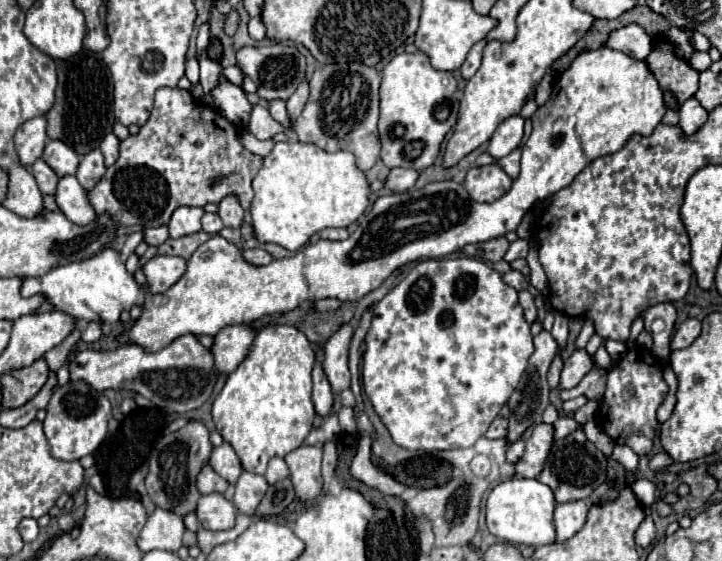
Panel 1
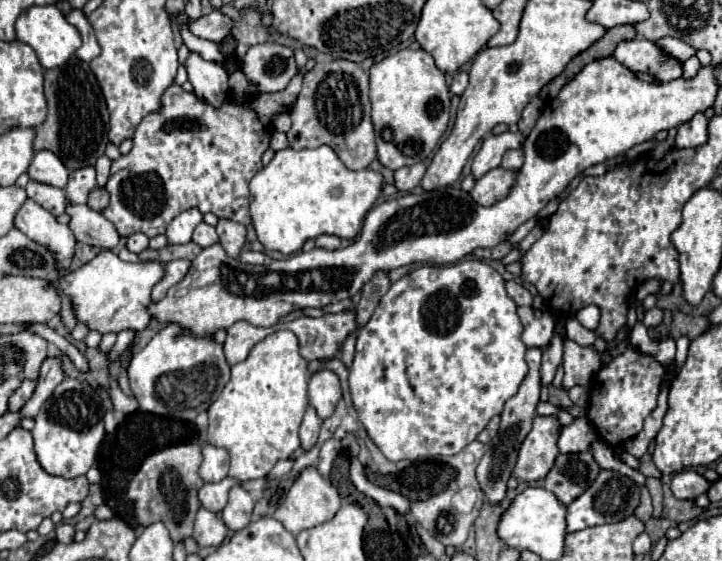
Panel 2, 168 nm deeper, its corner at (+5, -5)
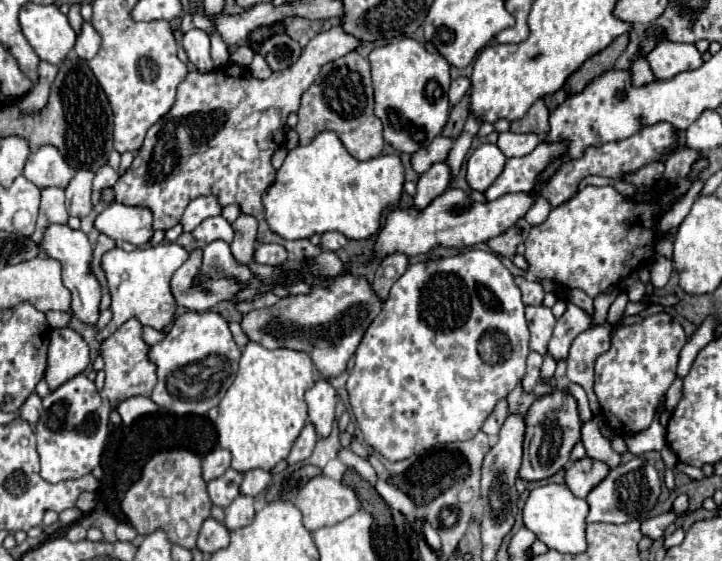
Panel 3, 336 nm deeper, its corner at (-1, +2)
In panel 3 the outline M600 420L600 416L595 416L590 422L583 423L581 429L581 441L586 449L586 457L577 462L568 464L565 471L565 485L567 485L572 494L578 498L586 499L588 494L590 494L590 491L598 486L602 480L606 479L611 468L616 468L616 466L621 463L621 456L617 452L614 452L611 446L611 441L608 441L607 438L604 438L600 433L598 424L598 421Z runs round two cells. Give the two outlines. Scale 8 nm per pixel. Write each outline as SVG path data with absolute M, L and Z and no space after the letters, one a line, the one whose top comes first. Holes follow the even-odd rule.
M600 416L593 417L590 422L584 422L581 429L582 445L586 449L586 457L593 460L601 460L611 468L616 468L620 465L620 455L614 452L611 441L604 438L600 433L598 421Z
M585 457L582 460L568 464L565 473L565 485L578 498L586 499L590 491L606 479L610 466L601 460Z

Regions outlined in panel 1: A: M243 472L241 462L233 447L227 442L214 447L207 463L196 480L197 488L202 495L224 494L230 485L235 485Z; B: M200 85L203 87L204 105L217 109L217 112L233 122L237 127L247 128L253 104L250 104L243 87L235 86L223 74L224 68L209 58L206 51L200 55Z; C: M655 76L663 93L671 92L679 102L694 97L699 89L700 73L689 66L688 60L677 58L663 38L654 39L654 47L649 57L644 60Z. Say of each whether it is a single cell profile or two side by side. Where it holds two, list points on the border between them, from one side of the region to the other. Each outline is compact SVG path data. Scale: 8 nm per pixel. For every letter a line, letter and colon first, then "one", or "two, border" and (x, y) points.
A: two, border (209, 462), (210, 467), (229, 485)
B: two, border (222, 73), (209, 92), (212, 106)
C: one

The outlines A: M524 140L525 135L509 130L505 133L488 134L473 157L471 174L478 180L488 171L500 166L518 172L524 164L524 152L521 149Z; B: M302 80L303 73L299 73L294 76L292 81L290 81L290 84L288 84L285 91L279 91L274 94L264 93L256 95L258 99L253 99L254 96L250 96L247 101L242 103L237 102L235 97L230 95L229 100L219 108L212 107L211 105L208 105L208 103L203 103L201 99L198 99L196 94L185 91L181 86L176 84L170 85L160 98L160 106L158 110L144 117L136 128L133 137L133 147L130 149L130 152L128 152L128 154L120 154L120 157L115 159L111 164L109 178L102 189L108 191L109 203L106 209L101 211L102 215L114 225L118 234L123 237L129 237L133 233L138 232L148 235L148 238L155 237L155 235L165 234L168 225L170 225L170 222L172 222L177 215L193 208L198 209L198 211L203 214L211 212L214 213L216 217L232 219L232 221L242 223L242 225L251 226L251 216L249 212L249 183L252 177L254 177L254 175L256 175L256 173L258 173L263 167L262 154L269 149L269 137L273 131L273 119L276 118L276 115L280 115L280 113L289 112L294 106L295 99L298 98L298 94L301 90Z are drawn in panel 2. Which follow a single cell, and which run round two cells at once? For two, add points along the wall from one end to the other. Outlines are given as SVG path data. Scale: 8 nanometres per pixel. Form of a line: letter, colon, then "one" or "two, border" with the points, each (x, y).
A: two, border (520, 148), (508, 150), (501, 158), (501, 165)
B: one

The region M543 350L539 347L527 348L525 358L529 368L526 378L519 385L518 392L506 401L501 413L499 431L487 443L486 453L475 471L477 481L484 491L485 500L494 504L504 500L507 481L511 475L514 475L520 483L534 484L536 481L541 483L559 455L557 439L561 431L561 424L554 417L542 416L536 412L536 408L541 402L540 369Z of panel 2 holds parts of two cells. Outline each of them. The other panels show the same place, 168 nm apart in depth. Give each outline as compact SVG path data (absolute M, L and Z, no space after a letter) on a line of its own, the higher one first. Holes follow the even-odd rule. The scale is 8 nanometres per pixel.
M530 347L526 352L526 363L528 364L528 372L526 378L523 379L522 384L519 385L518 392L509 397L506 401L502 413L499 431L494 438L487 443L487 450L479 465L477 465L475 475L480 484L481 489L484 491L485 500L491 503L501 503L507 492L508 478L513 475L516 460L520 446L528 433L530 433L534 418L537 417L536 408L541 402L541 362L543 356L543 348Z
M537 414L533 427L520 446L513 475L525 484L541 483L555 463L561 424L554 417Z

